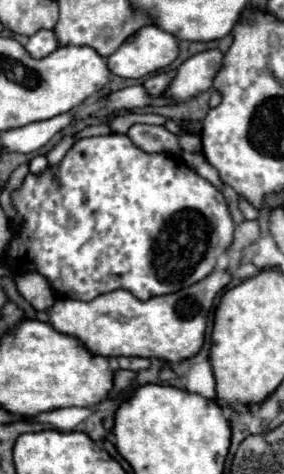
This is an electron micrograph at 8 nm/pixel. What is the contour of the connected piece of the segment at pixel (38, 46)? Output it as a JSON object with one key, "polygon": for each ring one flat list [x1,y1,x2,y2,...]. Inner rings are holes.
{"polygon":[[39,30,33,36,29,36,29,42,27,42,25,48,31,56,43,58,43,56,51,54,57,46,59,46,59,42,57,42,53,30]]}

